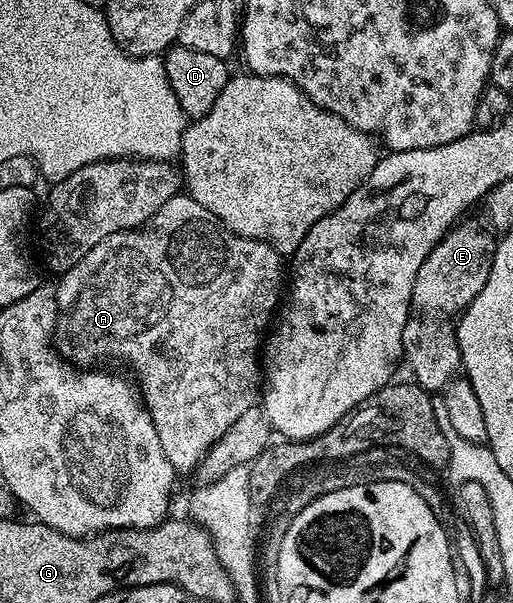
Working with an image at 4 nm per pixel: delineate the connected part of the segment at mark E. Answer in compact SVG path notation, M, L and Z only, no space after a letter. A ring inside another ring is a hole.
M459 224L448 230L447 235L435 245L433 252L429 252L429 256L425 256L425 264L421 264L421 268L417 268L417 280L413 280L411 304L416 311L422 312L424 315L458 315L466 310L467 305L477 296L477 292L481 292L481 288L485 288L485 280L489 280L489 268L495 255L496 239L494 237L491 239L492 235L486 229L483 231L478 230L475 226L463 225Z

